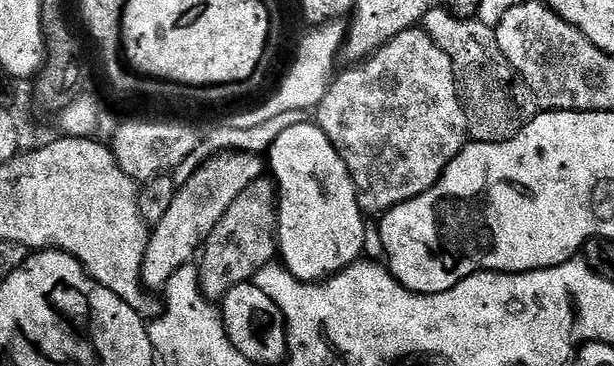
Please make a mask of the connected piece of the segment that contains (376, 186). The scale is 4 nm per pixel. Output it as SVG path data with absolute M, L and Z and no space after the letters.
M415 27L404 31L396 40L389 41L383 49L378 50L373 57L368 57L365 61L346 68L350 69L344 70L343 73L341 70L335 76L324 95L324 99L318 105L316 124L324 131L324 135L328 135L332 147L336 147L336 151L340 155L340 159L344 159L354 180L354 186L358 189L358 202L362 212L367 215L373 215L373 213L381 215L408 199L416 199L416 195L428 191L428 187L432 187L442 178L442 173L448 167L448 163L452 163L452 159L456 159L456 155L460 155L460 151L468 143L470 137L468 119L458 94L458 80L454 74L452 59L448 59L448 55L444 55L444 51L440 51L438 44L426 34L425 28Z

